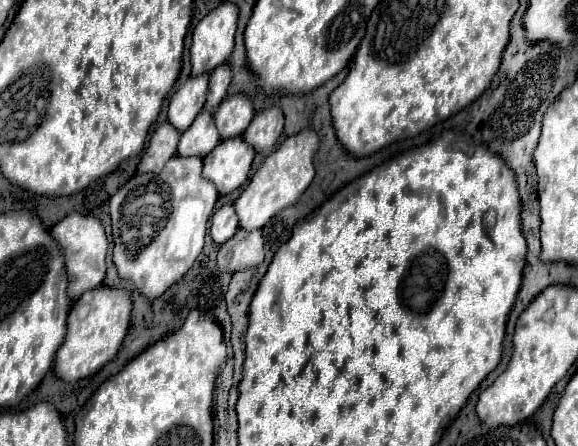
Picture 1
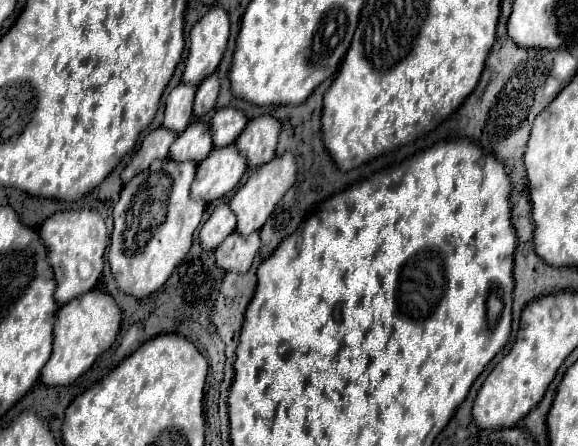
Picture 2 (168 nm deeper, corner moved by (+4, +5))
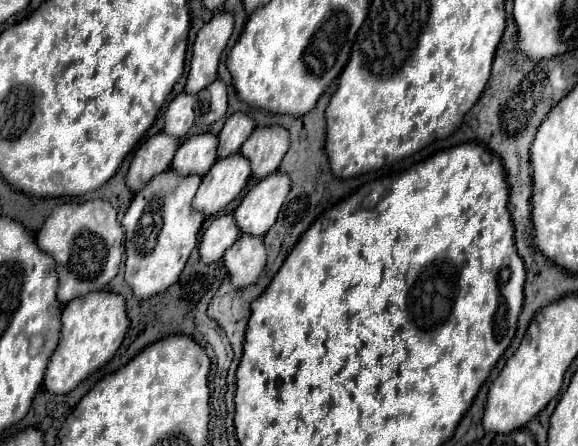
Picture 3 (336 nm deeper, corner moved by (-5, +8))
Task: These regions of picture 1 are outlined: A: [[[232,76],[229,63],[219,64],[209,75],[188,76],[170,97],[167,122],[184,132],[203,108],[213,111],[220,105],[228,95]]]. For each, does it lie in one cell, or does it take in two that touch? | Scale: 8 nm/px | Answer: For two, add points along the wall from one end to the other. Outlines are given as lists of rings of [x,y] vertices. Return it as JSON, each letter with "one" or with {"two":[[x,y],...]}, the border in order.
{"A":{"two":[[209,75],[207,91],[204,107]]}}

